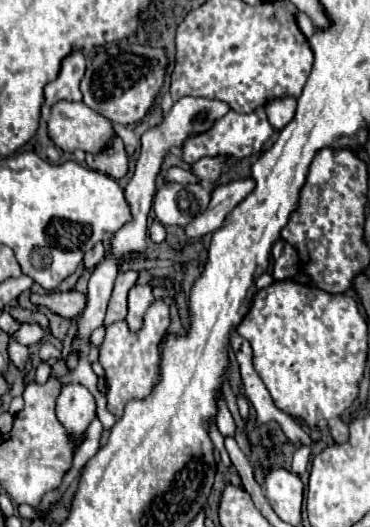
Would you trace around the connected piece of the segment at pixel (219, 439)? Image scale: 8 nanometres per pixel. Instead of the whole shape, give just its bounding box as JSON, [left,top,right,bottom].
[210,423,230,465]

